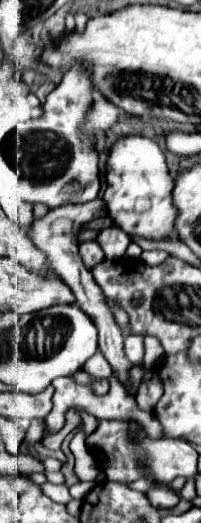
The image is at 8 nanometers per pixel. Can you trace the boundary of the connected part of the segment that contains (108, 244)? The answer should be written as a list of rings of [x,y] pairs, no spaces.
[[[103,228],[97,236],[97,242],[101,242],[107,258],[121,258],[121,256],[125,256],[127,244],[131,240],[121,228]]]

